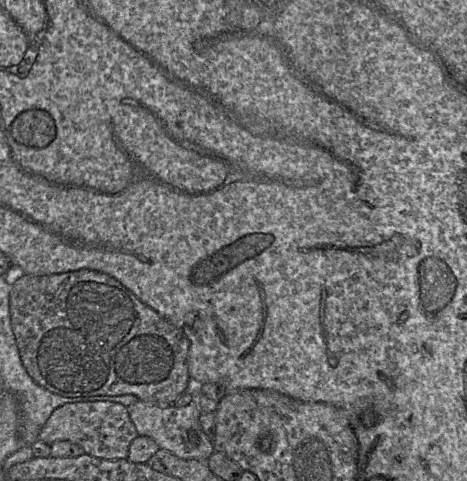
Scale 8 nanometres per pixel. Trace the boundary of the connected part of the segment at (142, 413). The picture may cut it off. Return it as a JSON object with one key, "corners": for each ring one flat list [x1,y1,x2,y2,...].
{"corners":[[137,400,127,407,130,418,140,436,151,437,162,450,181,459,198,459,207,461,215,452,213,441,208,438,199,423,202,414,198,404,191,402,184,407,169,405,161,407,149,402]]}

